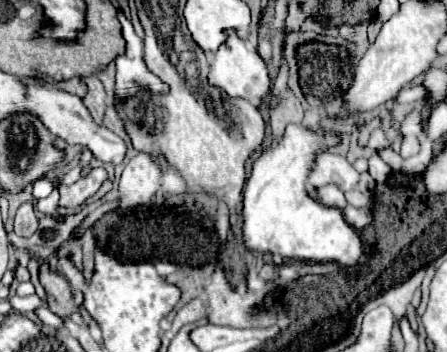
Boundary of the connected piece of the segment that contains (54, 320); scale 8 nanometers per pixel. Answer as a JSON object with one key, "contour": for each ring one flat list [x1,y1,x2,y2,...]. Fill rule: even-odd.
{"contour":[[40,306,40,310,36,310,36,312,38,312,38,314,40,314,40,318,44,320,44,324,48,324,48,326,54,326,54,328,62,328,64,320,62,320,62,318,58,318,56,314,48,312,48,308,46,308,46,306]]}

